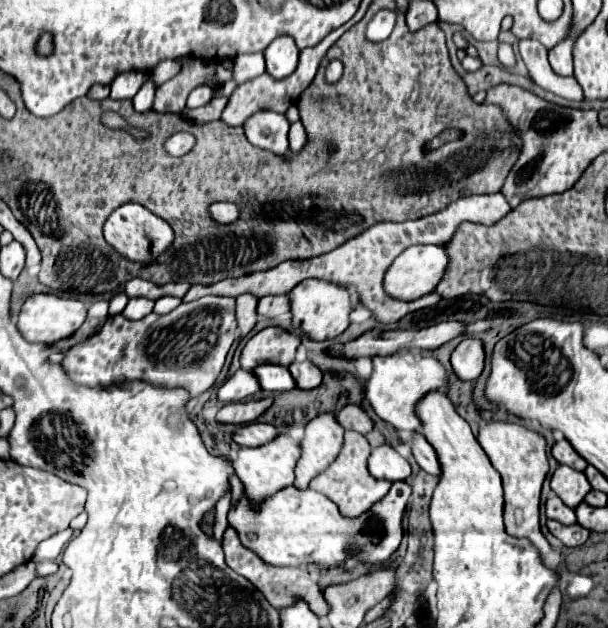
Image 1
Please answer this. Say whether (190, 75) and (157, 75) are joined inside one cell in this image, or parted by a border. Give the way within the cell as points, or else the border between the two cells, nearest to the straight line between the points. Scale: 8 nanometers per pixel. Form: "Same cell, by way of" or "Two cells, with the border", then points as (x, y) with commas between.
Two cells, with the border (157, 86), (162, 85), (162, 83), (169, 81), (170, 79), (172, 79), (172, 77), (175, 77), (178, 73), (180, 73), (182, 63)

